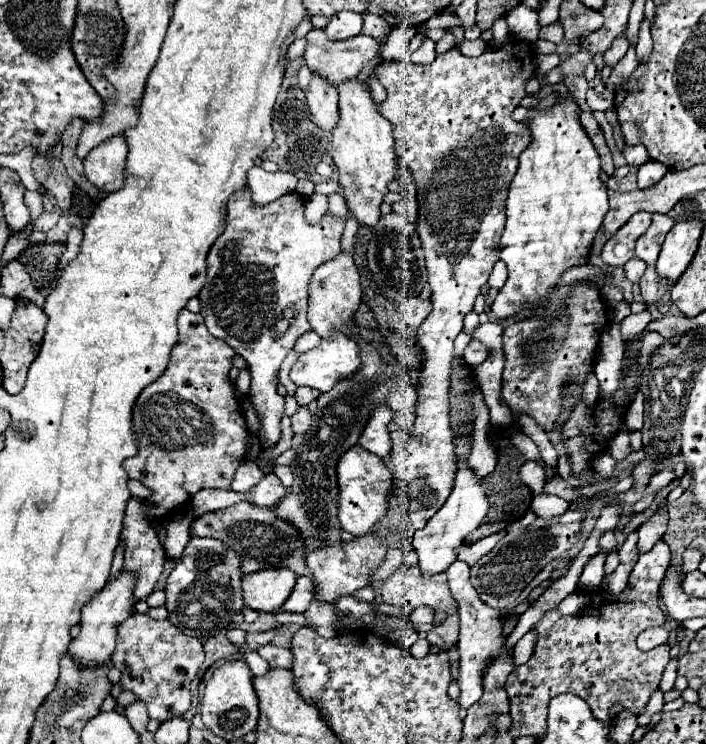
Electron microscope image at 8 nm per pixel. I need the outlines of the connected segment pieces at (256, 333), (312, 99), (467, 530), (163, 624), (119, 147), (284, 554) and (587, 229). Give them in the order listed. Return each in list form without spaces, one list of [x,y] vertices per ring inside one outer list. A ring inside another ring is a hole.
[[[244,188],[228,200],[226,230],[218,236],[218,240],[212,244],[208,252],[206,258],[208,274],[206,274],[204,288],[198,294],[198,300],[202,304],[200,314],[204,316],[210,334],[230,344],[236,350],[236,354],[240,354],[248,362],[248,370],[252,374],[250,400],[262,420],[260,434],[262,434],[264,448],[272,448],[280,440],[280,418],[284,416],[284,396],[276,392],[278,370],[286,354],[292,350],[294,342],[304,332],[310,330],[310,324],[306,320],[308,282],[320,264],[332,260],[332,256],[340,252],[342,230],[344,230],[344,218],[332,214],[326,214],[322,222],[316,226],[308,224],[304,218],[304,198],[296,194],[282,196],[272,204],[256,208],[250,202],[248,188]]]
[[[312,72],[312,80],[306,88],[306,100],[314,122],[324,128],[332,130],[338,120],[338,90],[334,84],[324,80],[318,72]]]
[[[454,434],[454,454],[456,454],[456,466],[458,466],[454,488],[452,488],[448,500],[444,502],[444,506],[428,520],[426,528],[416,530],[416,534],[414,534],[414,548],[420,558],[420,568],[428,576],[436,574],[436,572],[444,572],[448,568],[448,564],[452,564],[456,560],[458,548],[464,544],[466,536],[470,536],[482,524],[484,516],[490,510],[488,498],[482,488],[482,478],[478,478],[476,472],[468,466],[470,452],[472,452],[472,436],[470,434]]]
[[[132,612],[118,628],[118,644],[112,664],[122,672],[120,686],[136,694],[148,708],[148,718],[166,722],[180,718],[190,708],[190,682],[204,662],[202,642],[186,636],[168,620],[154,620],[148,614]]]
[[[122,136],[106,140],[84,158],[84,176],[104,194],[116,192],[126,180],[128,146]]]
[[[238,502],[238,504],[230,506],[230,508],[202,514],[200,518],[196,518],[192,522],[190,534],[192,536],[210,536],[210,538],[216,538],[216,540],[228,544],[228,548],[234,550],[236,554],[240,554],[240,558],[242,558],[242,562],[240,562],[242,574],[252,574],[252,572],[270,570],[270,568],[288,568],[288,570],[292,570],[296,574],[304,574],[304,576],[312,578],[312,582],[314,582],[314,574],[306,566],[306,546],[304,546],[304,538],[302,538],[300,530],[296,526],[292,526],[288,520],[278,518],[274,514],[274,508],[258,508],[254,504],[248,504],[248,502]]]
[[[568,90],[568,96],[558,94],[556,104],[550,110],[530,108],[524,124],[530,130],[532,142],[520,154],[518,172],[508,188],[508,218],[500,242],[500,260],[504,260],[508,266],[508,280],[492,304],[492,312],[500,320],[512,316],[526,306],[538,306],[542,300],[548,298],[548,292],[558,282],[564,270],[588,262],[594,236],[610,208],[606,186],[600,182],[600,156],[596,154],[586,130],[580,124],[580,106],[572,90]]]

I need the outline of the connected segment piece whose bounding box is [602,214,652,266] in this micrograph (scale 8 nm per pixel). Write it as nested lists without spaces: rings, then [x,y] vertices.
[[[634,214],[634,216],[632,216],[612,238],[608,238],[608,242],[604,244],[604,248],[602,248],[602,260],[604,260],[604,264],[608,264],[608,266],[624,266],[624,264],[632,258],[632,248],[634,248],[636,238],[642,236],[642,234],[648,230],[650,224],[652,224],[652,214]]]

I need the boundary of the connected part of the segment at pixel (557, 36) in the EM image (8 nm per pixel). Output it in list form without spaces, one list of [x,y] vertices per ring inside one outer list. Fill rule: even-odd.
[[[554,22],[554,24],[550,24],[550,26],[540,28],[538,38],[540,38],[540,40],[550,40],[550,42],[554,42],[554,44],[560,44],[562,38],[564,38],[562,24],[560,24],[560,22]]]

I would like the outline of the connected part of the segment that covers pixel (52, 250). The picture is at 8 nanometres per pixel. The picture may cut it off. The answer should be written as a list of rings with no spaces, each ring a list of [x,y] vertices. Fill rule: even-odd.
[[[60,242],[28,244],[26,250],[18,256],[18,262],[26,268],[34,286],[46,286],[52,280],[64,250],[66,246]]]

